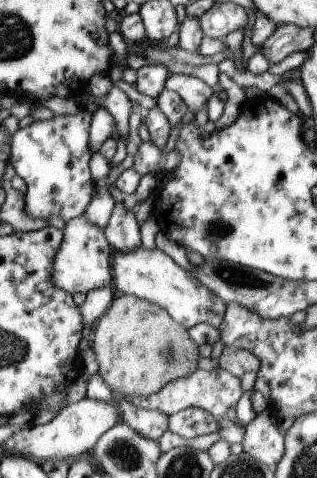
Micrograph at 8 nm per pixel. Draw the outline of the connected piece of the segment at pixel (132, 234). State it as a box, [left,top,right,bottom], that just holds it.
[104,204,141,253]

